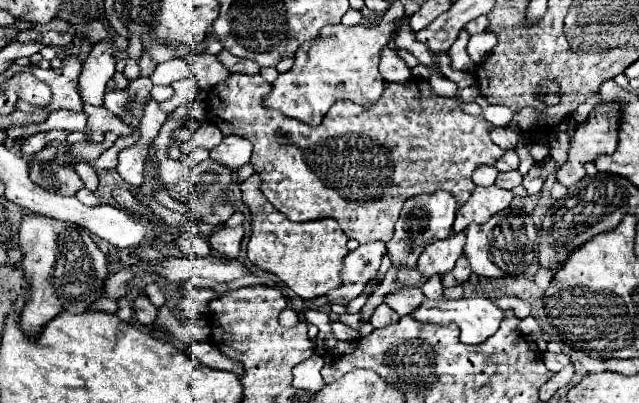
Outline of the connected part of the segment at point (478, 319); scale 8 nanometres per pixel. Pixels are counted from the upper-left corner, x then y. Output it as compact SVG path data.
M461 298L461 300L425 300L425 304L413 312L413 316L421 322L431 322L431 324L451 324L455 322L461 328L461 342L463 344L483 344L489 336L497 332L497 326L501 324L505 312L493 304L493 300L487 298Z

